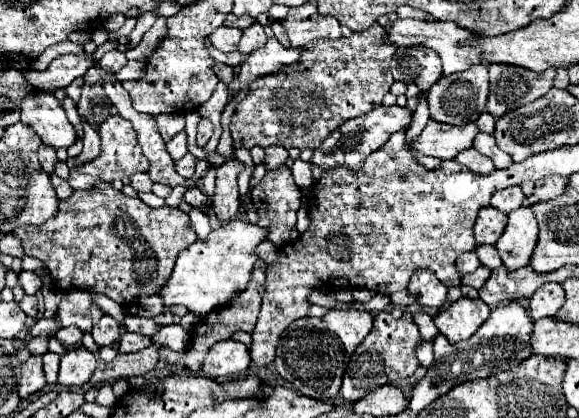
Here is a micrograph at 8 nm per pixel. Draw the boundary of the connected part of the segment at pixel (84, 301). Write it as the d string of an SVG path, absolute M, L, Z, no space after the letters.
M82 290L66 292L58 308L58 318L62 326L78 326L82 332L90 332L92 330L90 304L92 304L92 296L88 292Z

